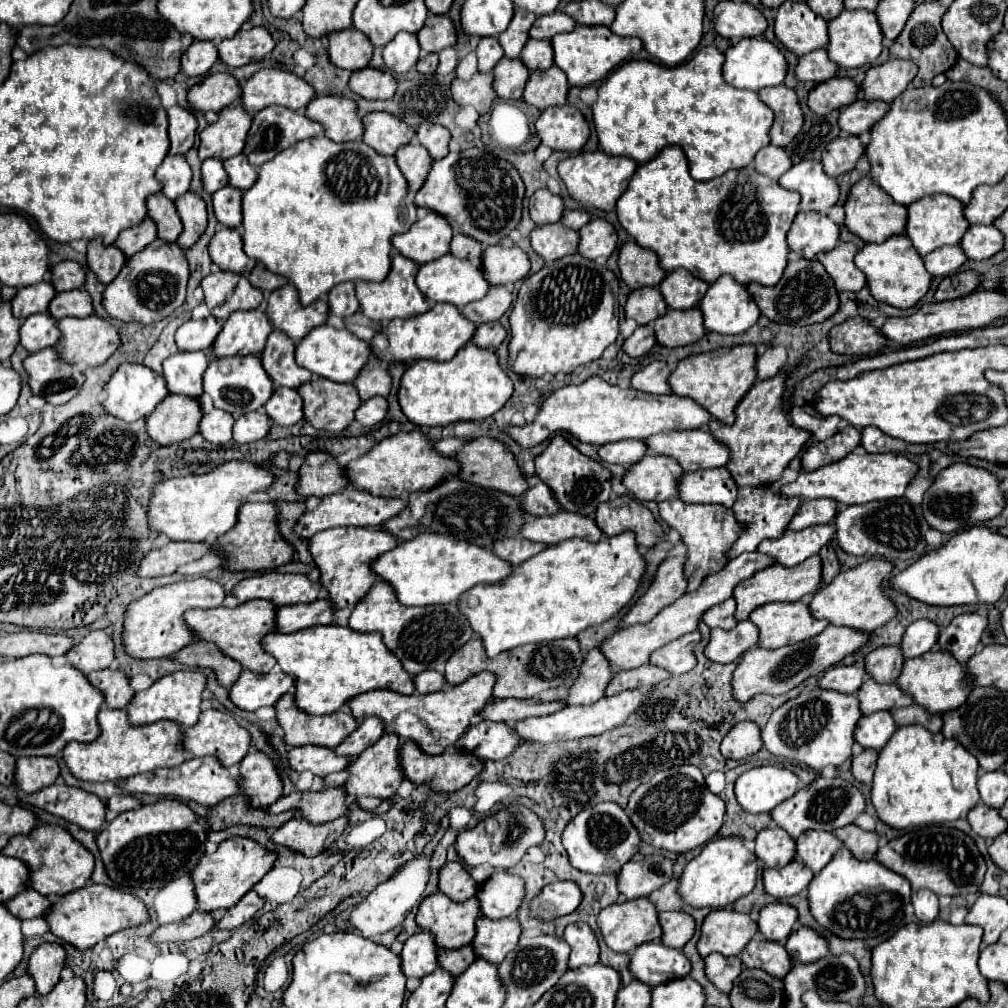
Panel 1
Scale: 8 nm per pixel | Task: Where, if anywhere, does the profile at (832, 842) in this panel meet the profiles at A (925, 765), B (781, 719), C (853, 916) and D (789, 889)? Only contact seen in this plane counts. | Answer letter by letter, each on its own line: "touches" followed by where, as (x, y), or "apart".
A: apart
B: apart
C: touches (828, 862)
D: touches (805, 864)

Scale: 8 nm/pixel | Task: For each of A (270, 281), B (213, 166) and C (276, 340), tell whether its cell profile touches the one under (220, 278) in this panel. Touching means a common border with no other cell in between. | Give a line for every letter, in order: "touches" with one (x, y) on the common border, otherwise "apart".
A: touches (255, 286)
B: apart
C: apart

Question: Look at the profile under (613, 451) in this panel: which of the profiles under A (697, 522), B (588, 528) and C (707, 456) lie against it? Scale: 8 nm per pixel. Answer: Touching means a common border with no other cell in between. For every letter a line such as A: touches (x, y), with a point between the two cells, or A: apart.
A: apart
B: apart
C: touches (645, 446)

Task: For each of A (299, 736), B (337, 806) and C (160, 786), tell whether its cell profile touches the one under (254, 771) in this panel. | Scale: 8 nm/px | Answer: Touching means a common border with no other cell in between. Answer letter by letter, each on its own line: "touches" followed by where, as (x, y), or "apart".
A: apart
B: touches (274, 802)
C: touches (237, 782)

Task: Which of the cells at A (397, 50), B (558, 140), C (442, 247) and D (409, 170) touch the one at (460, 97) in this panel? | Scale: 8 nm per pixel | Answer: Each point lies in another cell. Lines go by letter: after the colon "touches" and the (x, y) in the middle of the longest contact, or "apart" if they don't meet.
A: apart
B: apart
C: apart
D: apart

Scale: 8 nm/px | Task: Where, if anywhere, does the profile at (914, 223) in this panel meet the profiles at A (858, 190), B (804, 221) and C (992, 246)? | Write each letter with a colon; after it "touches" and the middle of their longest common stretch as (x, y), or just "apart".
A: touches (907, 218)
B: apart
C: touches (965, 233)

